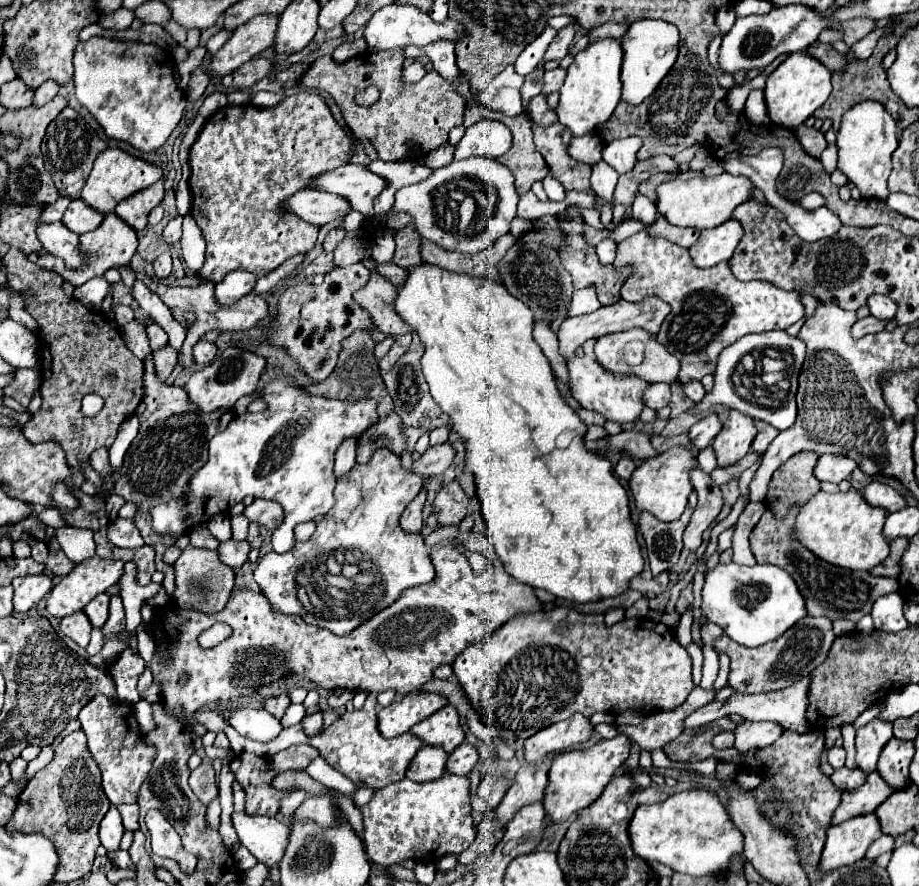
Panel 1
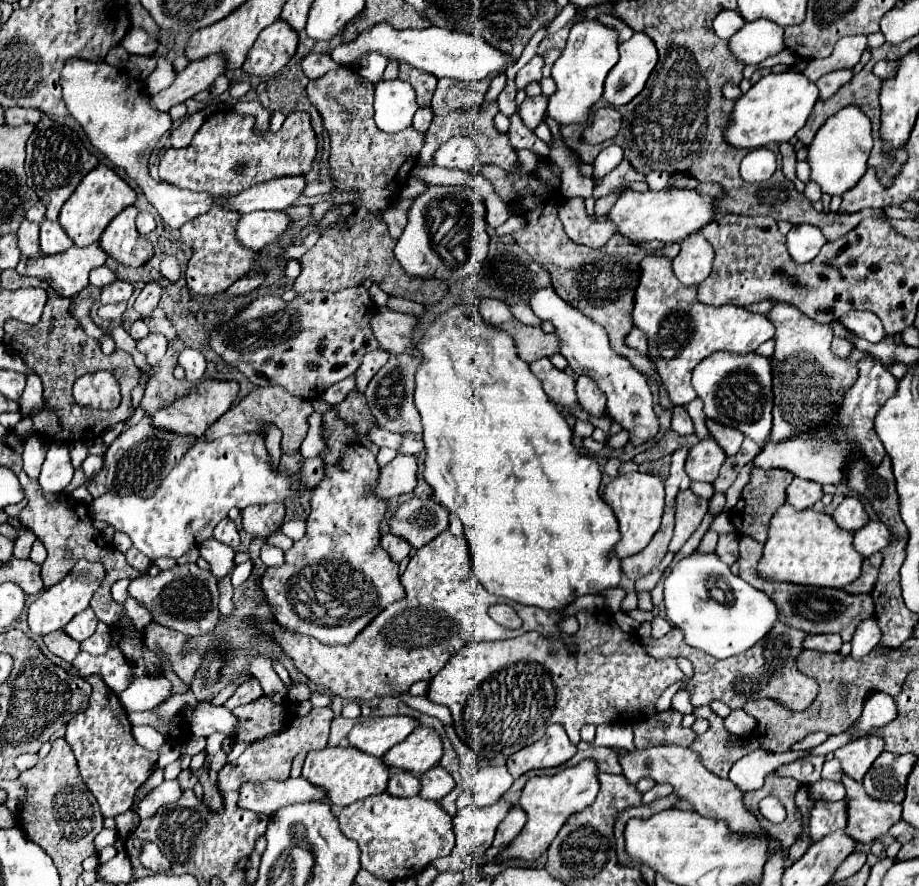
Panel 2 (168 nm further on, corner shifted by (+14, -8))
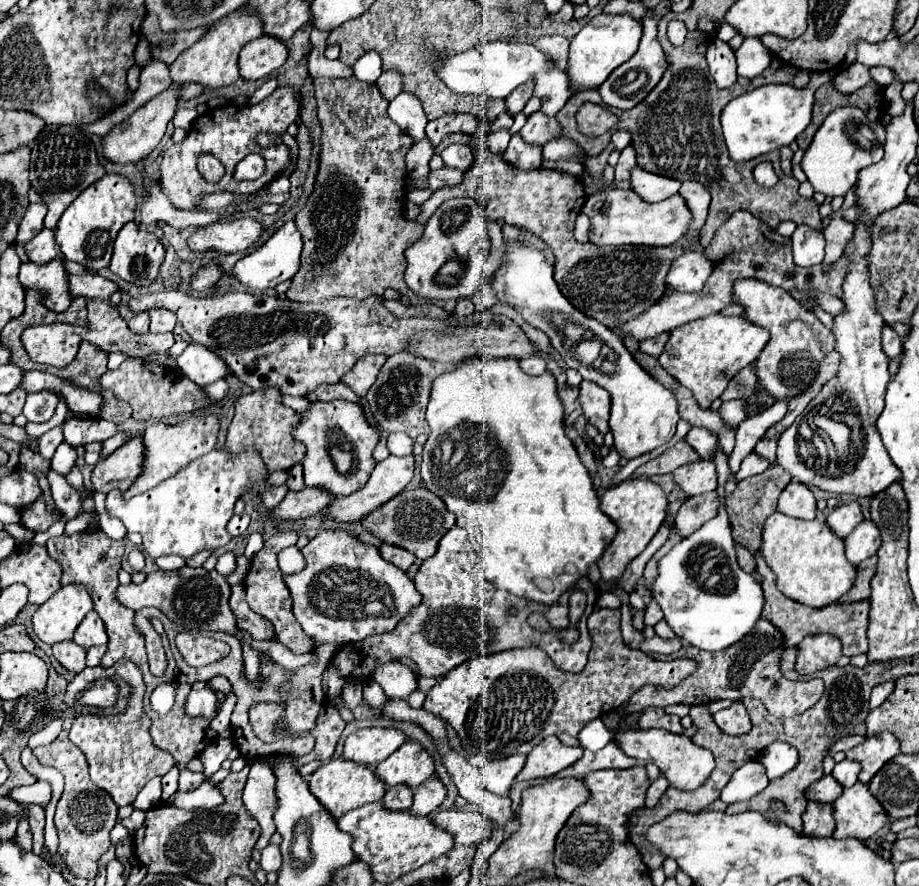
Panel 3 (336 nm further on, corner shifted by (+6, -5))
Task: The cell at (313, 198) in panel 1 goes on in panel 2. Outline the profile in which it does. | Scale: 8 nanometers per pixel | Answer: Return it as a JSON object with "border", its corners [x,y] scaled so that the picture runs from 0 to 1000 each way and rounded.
{"border":[[[275,238],[260,245],[256,267],[264,279],[282,283],[288,277],[299,274],[314,256],[314,252],[317,247],[308,238]]]}

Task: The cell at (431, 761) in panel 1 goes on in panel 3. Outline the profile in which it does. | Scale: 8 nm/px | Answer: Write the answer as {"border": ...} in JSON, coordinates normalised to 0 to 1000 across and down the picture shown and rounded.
{"border":[[[432,885],[428,889],[421,889],[421,896],[415,903],[419,912],[423,914],[445,914],[449,907],[449,892],[441,889],[441,885]]]}

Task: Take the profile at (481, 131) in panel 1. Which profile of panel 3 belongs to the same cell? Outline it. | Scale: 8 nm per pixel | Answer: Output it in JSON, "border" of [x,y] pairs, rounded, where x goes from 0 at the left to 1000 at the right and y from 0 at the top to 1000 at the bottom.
{"border":[[[491,163],[486,165],[482,172],[480,172],[480,178],[484,183],[484,187],[491,187],[491,190],[497,190],[497,192],[508,192],[517,176],[515,176],[515,169],[506,163]]]}

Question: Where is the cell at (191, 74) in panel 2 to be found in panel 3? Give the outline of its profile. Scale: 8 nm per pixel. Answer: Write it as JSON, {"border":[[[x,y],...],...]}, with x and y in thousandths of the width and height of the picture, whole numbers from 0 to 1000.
{"border":[[[186,95],[175,106],[171,106],[169,111],[164,111],[160,117],[156,117],[153,122],[149,122],[138,135],[134,135],[132,140],[127,140],[112,156],[112,172],[114,172],[114,176],[119,181],[123,181],[123,183],[140,185],[140,183],[149,183],[149,181],[158,178],[160,174],[164,174],[169,169],[169,165],[175,160],[175,156],[180,151],[180,144],[186,138],[190,124],[193,124],[197,99],[199,99],[197,95]]]}

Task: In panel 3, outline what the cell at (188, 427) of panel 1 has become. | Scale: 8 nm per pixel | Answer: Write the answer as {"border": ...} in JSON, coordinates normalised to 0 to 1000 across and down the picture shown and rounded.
{"border":[[[145,492],[123,512],[110,517],[103,524],[99,537],[101,553],[116,558],[123,551],[129,551],[136,555],[153,535],[156,524],[158,524],[158,501],[153,492]]]}

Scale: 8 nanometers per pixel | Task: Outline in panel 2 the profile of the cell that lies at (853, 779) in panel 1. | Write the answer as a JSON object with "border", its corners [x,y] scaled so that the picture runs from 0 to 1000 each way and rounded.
{"border":[[[893,879],[885,886],[880,886],[880,900],[885,904],[915,904],[919,900],[917,884],[906,884],[900,879]]]}

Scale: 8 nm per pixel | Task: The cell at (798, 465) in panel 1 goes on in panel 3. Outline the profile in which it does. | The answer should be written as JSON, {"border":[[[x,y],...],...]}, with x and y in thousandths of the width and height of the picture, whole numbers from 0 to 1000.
{"border":[[[839,526],[832,533],[811,540],[802,546],[798,562],[789,564],[791,569],[791,580],[793,580],[793,589],[798,596],[798,607],[804,614],[811,614],[811,619],[815,623],[822,623],[828,616],[828,596],[832,591],[832,587],[845,576],[845,562],[848,558],[854,553],[854,549],[861,544],[861,535],[854,533],[848,526]]]}

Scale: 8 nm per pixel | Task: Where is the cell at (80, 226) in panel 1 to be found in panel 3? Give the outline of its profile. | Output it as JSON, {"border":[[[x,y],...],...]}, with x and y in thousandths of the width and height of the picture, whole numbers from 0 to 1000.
{"border":[[[47,257],[29,278],[27,278],[32,293],[40,296],[40,298],[51,298],[58,291],[66,289],[66,280],[62,280],[62,271],[60,271],[60,260],[55,257]]]}

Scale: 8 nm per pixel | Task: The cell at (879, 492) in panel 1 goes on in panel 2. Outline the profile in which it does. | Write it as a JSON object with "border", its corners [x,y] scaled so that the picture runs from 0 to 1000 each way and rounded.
{"border":[[[919,561],[917,568],[904,579],[904,584],[919,599],[933,599],[946,588],[937,565],[930,561]]]}

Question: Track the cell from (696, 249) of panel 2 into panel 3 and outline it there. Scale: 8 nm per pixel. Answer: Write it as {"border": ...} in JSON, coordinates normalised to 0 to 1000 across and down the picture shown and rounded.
{"border":[[[750,282],[732,293],[726,309],[726,321],[730,321],[737,330],[761,330],[774,312],[774,305],[776,298],[765,284]]]}

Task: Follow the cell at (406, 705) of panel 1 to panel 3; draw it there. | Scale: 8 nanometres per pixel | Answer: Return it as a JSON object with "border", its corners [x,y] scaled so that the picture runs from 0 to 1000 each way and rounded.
{"border":[[[393,822],[378,831],[373,856],[408,865],[425,853],[443,831],[432,826],[432,822]]]}

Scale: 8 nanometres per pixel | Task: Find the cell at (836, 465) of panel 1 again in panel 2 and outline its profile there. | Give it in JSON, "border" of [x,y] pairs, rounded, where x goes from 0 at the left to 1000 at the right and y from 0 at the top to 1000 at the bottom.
{"border":[[[865,538],[861,543],[861,547],[856,550],[856,568],[861,572],[865,572],[867,577],[885,572],[893,561],[896,561],[893,547],[885,545],[885,543],[878,543],[878,541],[867,541]]]}

